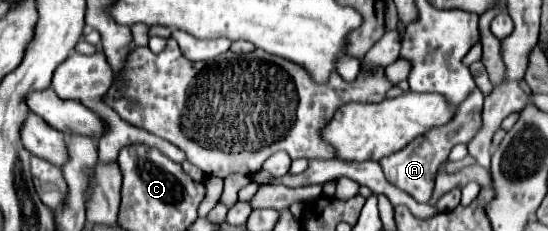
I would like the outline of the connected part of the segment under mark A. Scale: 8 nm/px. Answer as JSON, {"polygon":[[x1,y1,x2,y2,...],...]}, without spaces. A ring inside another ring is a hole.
{"polygon":[[475,89,457,109,455,117,437,129,431,129,427,135,423,135,421,139,415,139,413,143,409,143,405,149,397,151,391,157,381,159,381,167,383,173,387,177,389,183,397,185,399,189,407,191,409,195,413,195,413,199,417,199,419,203,429,203,431,193,433,193,433,183,435,183,435,175,437,169,447,161,449,151,459,145,459,143,469,143,479,131,481,131,481,111,483,111,483,93,479,89]]}

